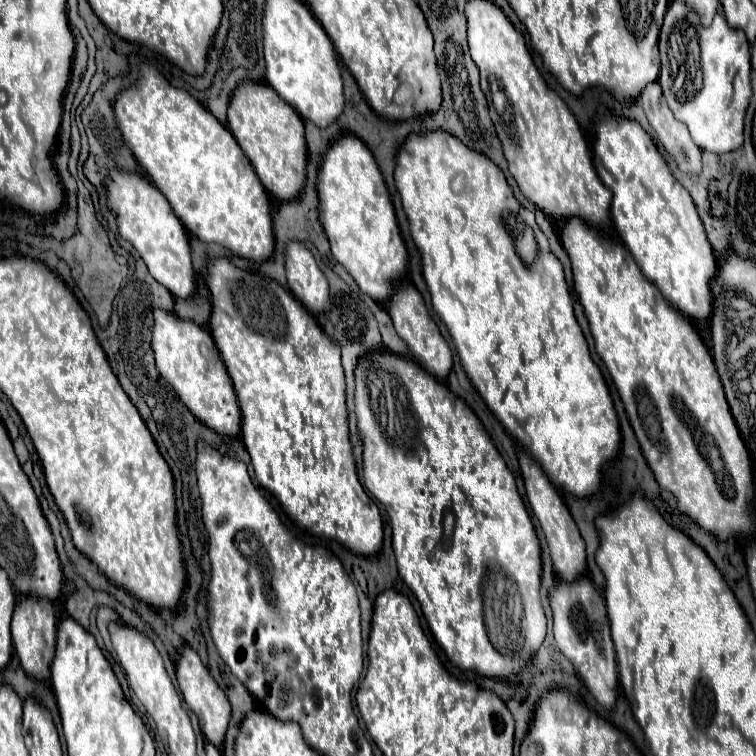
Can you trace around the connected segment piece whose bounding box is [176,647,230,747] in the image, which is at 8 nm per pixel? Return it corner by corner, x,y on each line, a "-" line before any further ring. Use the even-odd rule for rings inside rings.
184,647
176,659
176,679
178,679
178,687
184,695
186,705
196,713
202,733
206,735
206,739
210,743
214,743
216,747
222,745
226,729
228,729
228,721
230,721
230,703
226,693
218,687
218,683
212,679
212,675
208,673
208,669
204,667
204,663
200,661
200,657
196,655
196,651
192,647

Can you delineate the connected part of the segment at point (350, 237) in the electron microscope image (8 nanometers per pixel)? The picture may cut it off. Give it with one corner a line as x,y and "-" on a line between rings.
344,135
338,141
334,141
328,151
324,153
324,159
320,163
318,171
318,199
320,199
320,223
326,231
326,237
332,247
332,257
352,275
352,279
358,283
362,293
372,297
374,301
382,303
392,293
392,283
402,277
408,265
408,251
404,247
404,241
400,237
400,229
396,223
394,207
386,189
386,183
382,179
382,173
378,169
378,163
370,149
356,137
356,135

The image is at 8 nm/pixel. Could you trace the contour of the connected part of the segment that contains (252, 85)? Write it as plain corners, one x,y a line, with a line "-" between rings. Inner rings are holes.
242,81
228,105
228,129
250,159
264,189
284,201
294,199
302,191
306,177
306,143
304,123
300,115
266,83

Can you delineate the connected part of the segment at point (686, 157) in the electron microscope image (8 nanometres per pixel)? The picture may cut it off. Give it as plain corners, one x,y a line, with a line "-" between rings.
650,83
640,95
644,113
652,129
658,133
658,139
664,145
664,149
676,159
676,165
680,167
680,171
698,173
702,151
692,141
684,123
676,121
668,107
662,107
662,99
664,95
658,83

